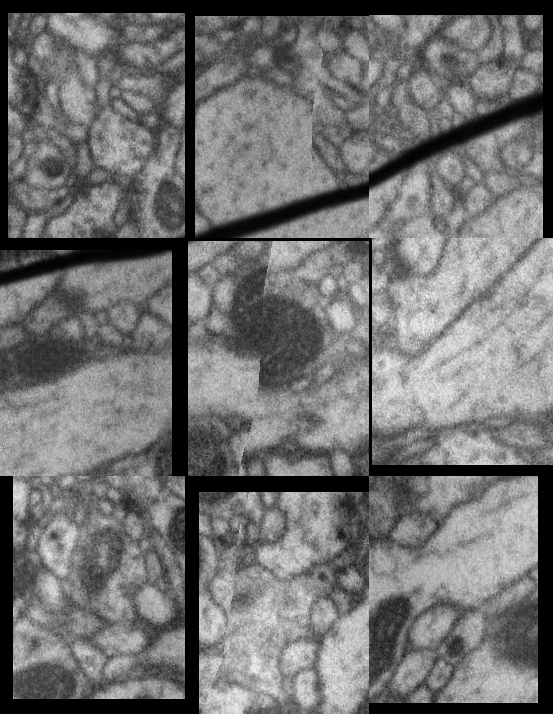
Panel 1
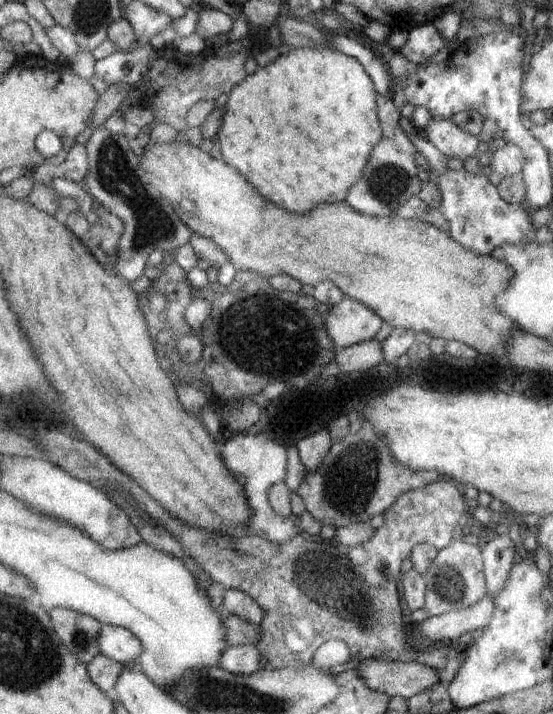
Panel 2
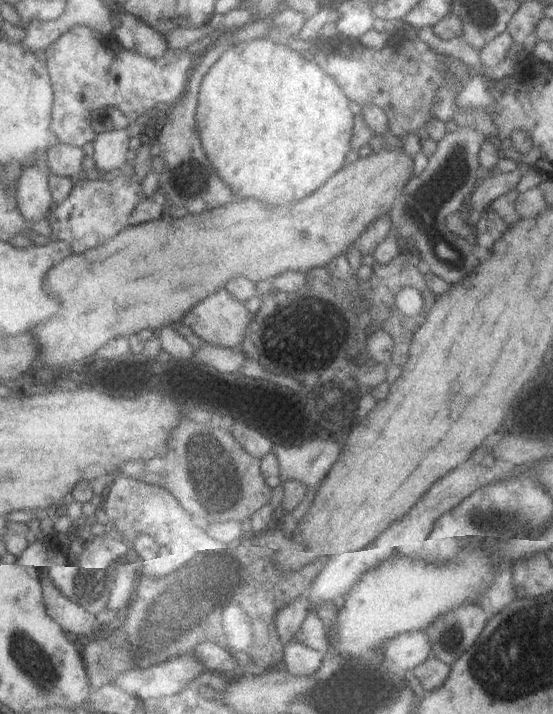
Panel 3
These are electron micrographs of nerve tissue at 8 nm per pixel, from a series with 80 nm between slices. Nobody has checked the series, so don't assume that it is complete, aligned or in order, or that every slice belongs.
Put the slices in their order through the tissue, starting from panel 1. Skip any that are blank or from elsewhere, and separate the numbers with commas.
1, 2, 3

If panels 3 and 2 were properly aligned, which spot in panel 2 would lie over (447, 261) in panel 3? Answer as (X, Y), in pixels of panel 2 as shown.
(120, 262)

